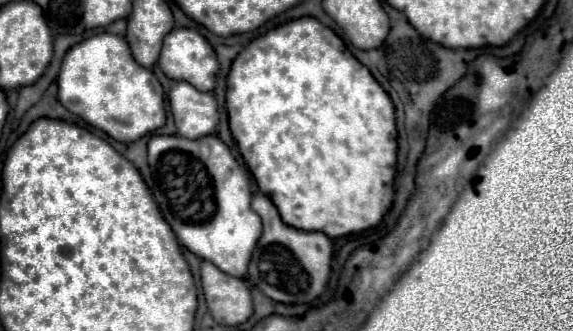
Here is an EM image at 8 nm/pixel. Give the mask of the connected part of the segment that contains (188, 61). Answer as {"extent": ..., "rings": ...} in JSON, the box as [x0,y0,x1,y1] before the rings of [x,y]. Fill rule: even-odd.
{"extent":[159,28,219,92],"rings":[[[175,28],[165,36],[161,58],[159,58],[159,68],[171,80],[185,80],[185,82],[197,86],[197,90],[211,92],[215,88],[219,62],[217,62],[217,56],[215,56],[215,50],[211,48],[211,44],[197,30]]]}

